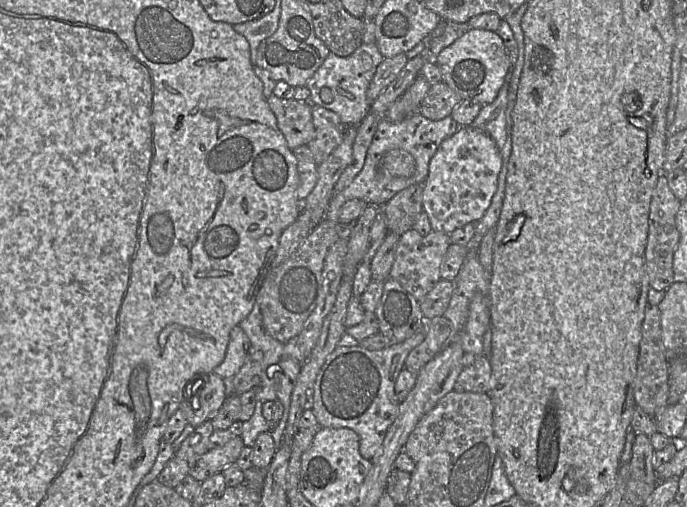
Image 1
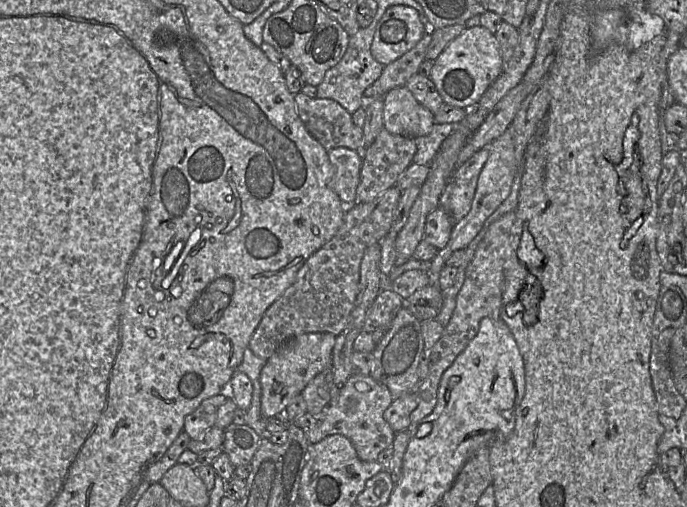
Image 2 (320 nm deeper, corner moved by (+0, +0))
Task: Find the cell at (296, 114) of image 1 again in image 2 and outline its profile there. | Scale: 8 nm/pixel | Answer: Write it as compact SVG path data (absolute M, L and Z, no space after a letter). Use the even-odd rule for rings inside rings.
M302 92L294 95L297 113L309 133L327 150L345 147L355 151L365 149L363 128L356 126L352 115L332 99L310 98Z

